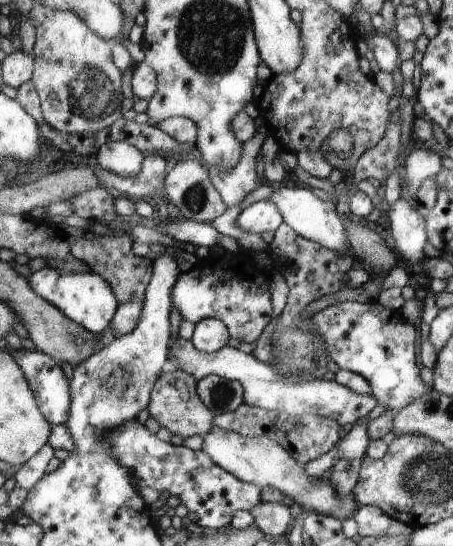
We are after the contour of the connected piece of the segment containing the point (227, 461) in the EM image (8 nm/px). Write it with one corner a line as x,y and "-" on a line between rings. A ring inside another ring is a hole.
217,427
203,438
202,450
209,454
218,466
248,484
260,488
269,486
280,491
287,503
297,503
304,513
317,512
343,522
359,511
359,501
354,494
342,494
328,479
312,478
306,472
304,464
297,462
296,458
276,441
258,436
247,438

